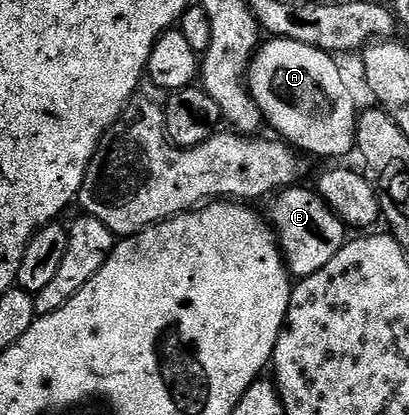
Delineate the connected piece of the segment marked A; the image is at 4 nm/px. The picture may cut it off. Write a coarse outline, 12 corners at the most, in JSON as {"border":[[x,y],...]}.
{"border":[[259,46],[250,95],[277,134],[330,161],[358,110],[327,51]]}

